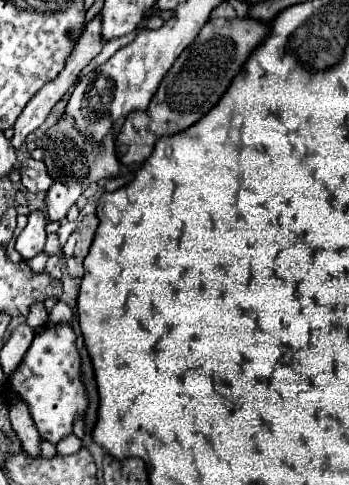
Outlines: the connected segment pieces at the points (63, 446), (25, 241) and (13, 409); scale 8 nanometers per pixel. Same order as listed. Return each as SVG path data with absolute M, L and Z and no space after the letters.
M70 434L66 440L60 440L56 448L58 448L58 454L68 456L68 454L76 454L76 452L82 448L82 442L80 442L80 438L76 438L74 434Z
M34 212L28 216L26 228L16 238L16 250L20 252L20 256L24 260L30 260L42 252L42 248L46 244L44 226L46 226L46 216L42 212Z
M10 404L10 422L20 438L22 452L26 452L26 456L30 456L30 458L42 456L40 454L42 438L40 438L38 430L34 428L34 422L30 420L26 404Z

